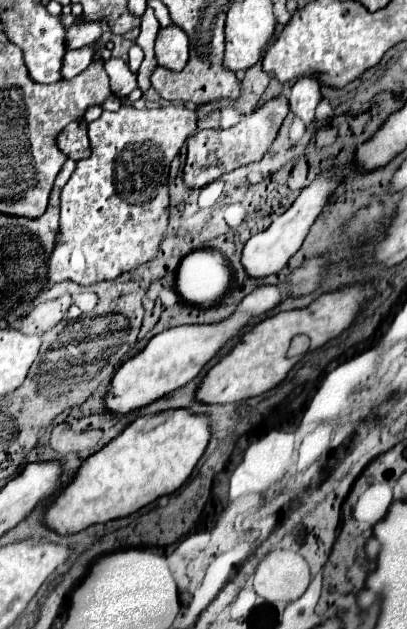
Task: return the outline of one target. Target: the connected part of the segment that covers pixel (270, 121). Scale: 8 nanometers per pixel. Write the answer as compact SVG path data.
M279 96L279 98L269 100L267 104L263 104L261 108L257 108L255 112L243 116L237 126L231 126L227 130L199 130L187 142L187 150L191 152L191 156L187 158L187 162L193 164L193 166L201 166L199 162L205 162L205 158L201 160L199 156L193 156L193 152L199 152L199 150L219 150L219 176L221 176L221 174L231 172L231 170L235 170L239 166L247 166L251 162L261 160L263 154L273 144L273 140L277 138L277 132L281 128L281 122L285 120L287 112L289 112L287 98Z

